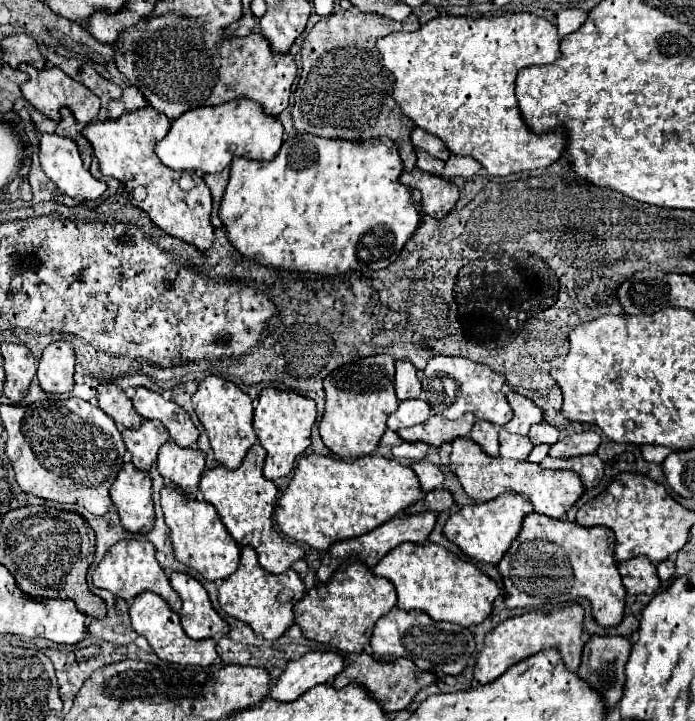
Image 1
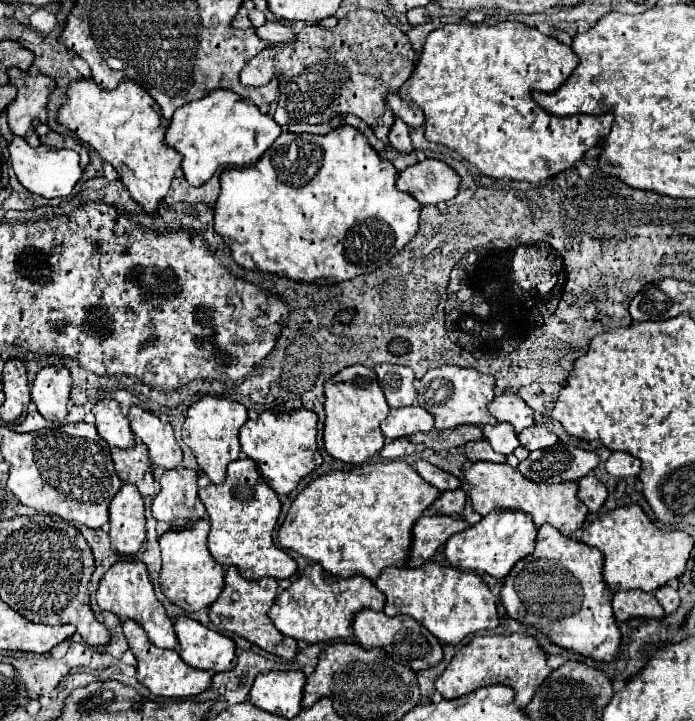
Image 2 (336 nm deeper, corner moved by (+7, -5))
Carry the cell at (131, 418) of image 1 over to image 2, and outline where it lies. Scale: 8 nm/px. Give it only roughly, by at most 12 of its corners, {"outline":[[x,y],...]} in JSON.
{"outline":[[114,399],[92,407],[96,429],[108,445],[136,445],[128,419]]}

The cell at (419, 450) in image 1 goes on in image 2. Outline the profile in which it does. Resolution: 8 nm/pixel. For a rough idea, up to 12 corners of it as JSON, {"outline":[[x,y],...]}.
{"outline":[[408,439],[388,441],[380,455],[388,461],[418,453],[424,447]]}

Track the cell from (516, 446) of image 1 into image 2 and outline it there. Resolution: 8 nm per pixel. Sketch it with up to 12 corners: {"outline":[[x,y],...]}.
{"outline":[[484,425],[492,449],[510,455],[520,445],[512,425]]}

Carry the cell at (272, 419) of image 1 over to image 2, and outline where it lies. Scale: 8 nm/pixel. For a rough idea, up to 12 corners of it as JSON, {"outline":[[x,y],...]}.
{"outline":[[268,409],[240,429],[242,451],[276,493],[322,465],[318,415]]}

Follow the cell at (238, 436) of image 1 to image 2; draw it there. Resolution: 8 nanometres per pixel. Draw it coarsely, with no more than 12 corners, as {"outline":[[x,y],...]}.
{"outline":[[202,397],[182,439],[200,469],[222,483],[240,455],[246,407]]}

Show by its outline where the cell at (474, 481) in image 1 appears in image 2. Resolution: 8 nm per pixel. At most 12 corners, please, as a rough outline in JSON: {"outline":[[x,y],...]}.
{"outline":[[508,463],[464,469],[482,517],[530,513],[562,535],[582,527],[578,483],[534,483]]}

